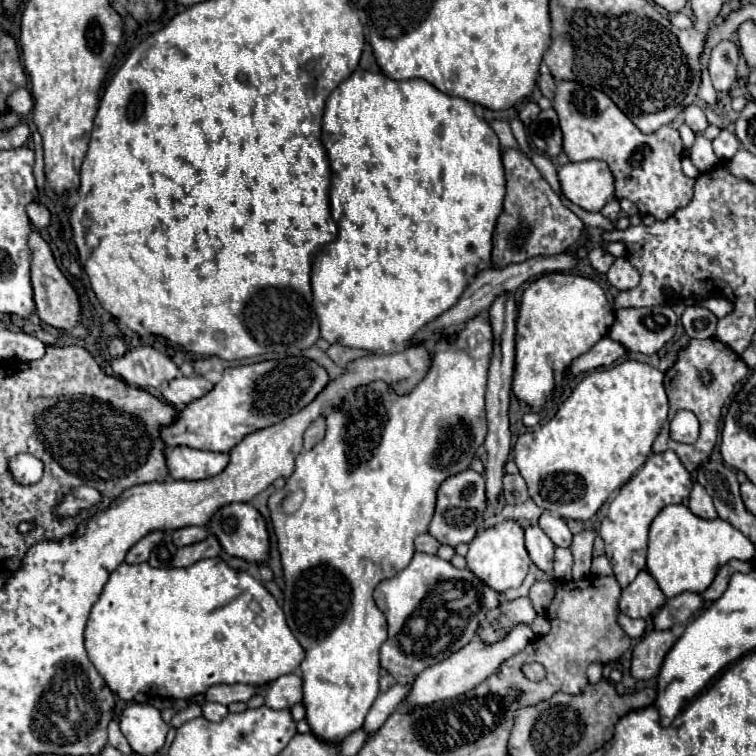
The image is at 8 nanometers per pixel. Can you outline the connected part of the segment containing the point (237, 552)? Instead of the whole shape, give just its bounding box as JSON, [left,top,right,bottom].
[209,503,269,563]

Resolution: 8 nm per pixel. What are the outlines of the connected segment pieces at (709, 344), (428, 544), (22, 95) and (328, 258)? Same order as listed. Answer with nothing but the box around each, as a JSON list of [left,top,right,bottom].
[[653,339,749,471],[415,533,439,555],[7,89,33,115],[311,69,505,353]]

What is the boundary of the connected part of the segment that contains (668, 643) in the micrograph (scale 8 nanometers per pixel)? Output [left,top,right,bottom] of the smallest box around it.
[631,631,677,679]

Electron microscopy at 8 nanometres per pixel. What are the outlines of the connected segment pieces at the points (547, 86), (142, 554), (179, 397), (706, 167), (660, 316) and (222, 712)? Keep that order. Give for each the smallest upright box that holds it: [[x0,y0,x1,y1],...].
[[537,65,555,99],[125,531,165,563],[161,375,213,409],[689,135,721,173],[609,305,677,353],[203,701,229,721]]

